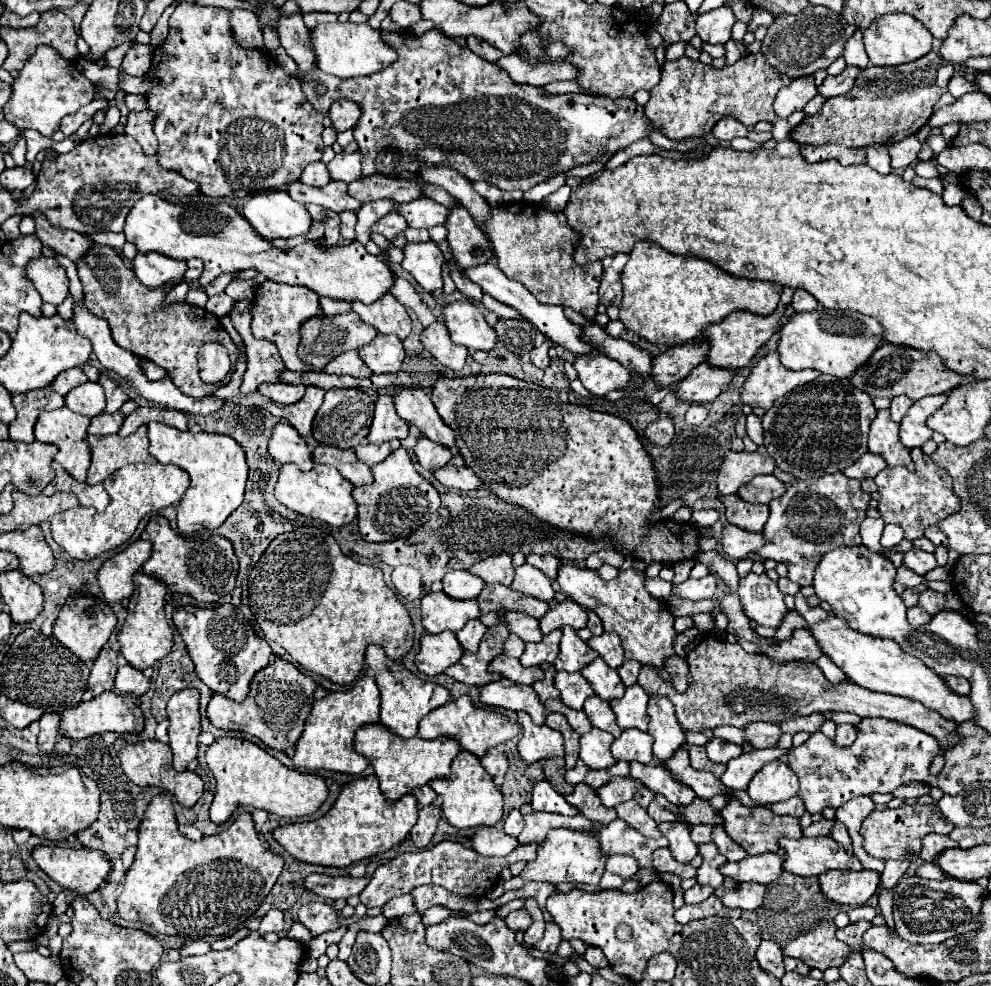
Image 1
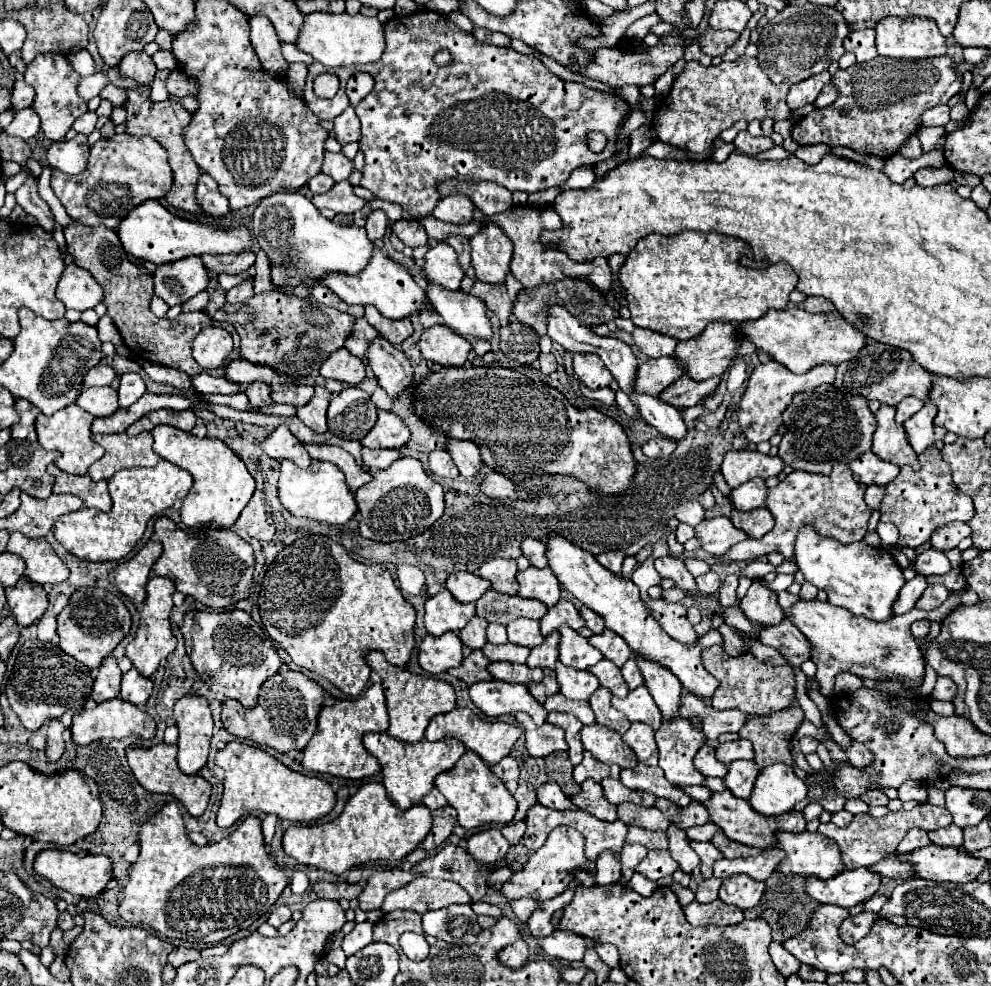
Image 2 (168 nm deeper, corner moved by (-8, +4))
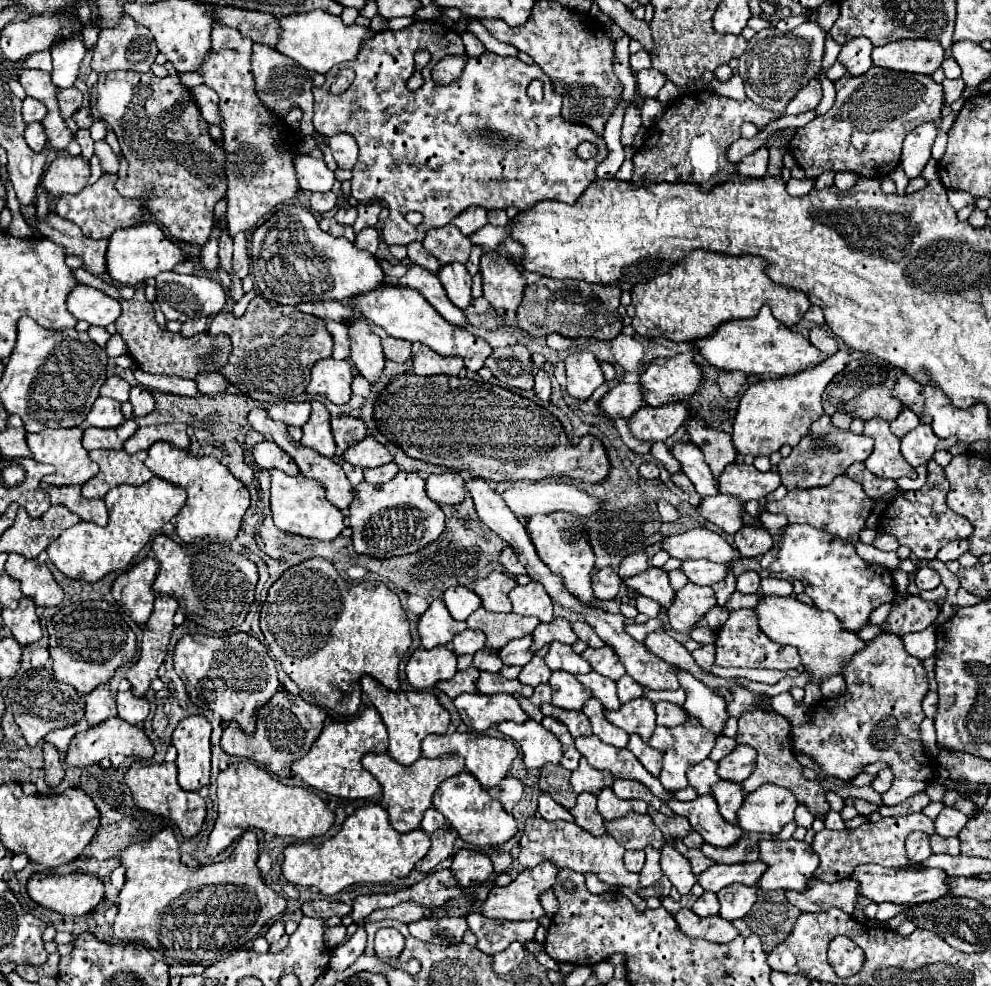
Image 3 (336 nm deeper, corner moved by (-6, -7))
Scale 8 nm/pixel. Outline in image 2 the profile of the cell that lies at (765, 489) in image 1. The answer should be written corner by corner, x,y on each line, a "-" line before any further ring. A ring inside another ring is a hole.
752,478
730,492
730,504
740,512
760,508
760,506
764,506
766,490
768,488
766,488
766,482
762,478

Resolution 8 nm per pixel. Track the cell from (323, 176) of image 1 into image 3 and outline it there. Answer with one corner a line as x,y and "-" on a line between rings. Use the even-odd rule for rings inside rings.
332,191
328,193
314,193
310,199
310,209
316,213
326,213
336,207
336,195

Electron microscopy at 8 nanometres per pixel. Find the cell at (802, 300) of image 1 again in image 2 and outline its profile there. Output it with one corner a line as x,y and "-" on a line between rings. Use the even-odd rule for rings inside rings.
808,296
808,298
806,298
806,302
804,302
804,310
806,310
806,312
810,312
810,314
820,314
820,312
828,314
828,312
834,312
836,308
834,308
828,300

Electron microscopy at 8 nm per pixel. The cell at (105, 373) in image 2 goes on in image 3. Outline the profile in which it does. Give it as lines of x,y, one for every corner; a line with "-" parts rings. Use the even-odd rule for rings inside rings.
108,377
100,389
100,397
110,397
110,399
116,399
120,403
128,401
128,391
130,391
130,385
122,379
122,377

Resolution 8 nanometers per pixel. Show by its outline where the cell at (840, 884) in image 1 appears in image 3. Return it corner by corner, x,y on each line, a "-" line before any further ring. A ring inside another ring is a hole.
810,881
804,893
786,891
786,899
802,909
802,911
826,911
830,907
838,907
848,915
854,913
858,907
858,885
854,881
838,881
838,883
824,883
824,881

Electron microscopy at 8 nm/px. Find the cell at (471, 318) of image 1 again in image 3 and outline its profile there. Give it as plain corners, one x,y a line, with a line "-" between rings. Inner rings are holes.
414,265
404,277
398,279
398,285
416,289
448,323
452,323
452,325
456,325
456,327
462,327
462,329
466,329
466,327
470,325
468,319
466,319
466,315
464,315
464,311
458,309
458,307
448,299
446,291
444,291
442,283
436,279
436,275
430,273
430,271
426,271
424,267

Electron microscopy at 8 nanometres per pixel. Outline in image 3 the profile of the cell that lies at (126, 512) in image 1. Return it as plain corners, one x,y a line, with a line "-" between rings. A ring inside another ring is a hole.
154,477
142,485
120,485
106,493
104,497
110,521
106,527
96,523
80,521
66,529
56,541
50,543
48,557
52,563
72,579
84,579
94,583
104,575
116,571
122,573
128,569
130,561
142,551
142,547
150,541
150,537
160,531
164,523
168,523
186,503
186,491
178,485
168,483
166,479

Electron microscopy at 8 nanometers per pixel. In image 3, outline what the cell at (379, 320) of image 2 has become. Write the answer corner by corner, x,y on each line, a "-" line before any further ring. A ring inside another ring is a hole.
370,323
370,329
382,339
382,347
384,347
384,357
392,359
396,363
404,363
412,351
410,351
410,341
402,341
402,339
394,339
390,335
386,335
384,329
378,329
378,325

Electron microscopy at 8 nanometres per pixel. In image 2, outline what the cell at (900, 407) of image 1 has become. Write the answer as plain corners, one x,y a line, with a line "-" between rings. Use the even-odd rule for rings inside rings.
904,398
904,402
900,402
900,406
896,406
896,422
906,422
910,416
914,416
920,408
924,406
922,400
918,398

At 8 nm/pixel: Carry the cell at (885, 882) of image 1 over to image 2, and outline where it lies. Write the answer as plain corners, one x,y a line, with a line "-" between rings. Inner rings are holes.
912,828
906,832
904,840
898,844
898,854
910,854
912,850
916,848
924,848
930,844
930,838
926,834
926,830
920,830
920,828

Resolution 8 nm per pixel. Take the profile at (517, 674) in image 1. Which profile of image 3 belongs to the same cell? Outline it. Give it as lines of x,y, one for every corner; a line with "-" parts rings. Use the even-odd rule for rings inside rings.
480,673
480,679
476,683
478,691
484,695
496,695
496,693
510,693
510,695
522,695
522,697
530,697
534,687
530,685
522,685
518,679
504,679
500,673

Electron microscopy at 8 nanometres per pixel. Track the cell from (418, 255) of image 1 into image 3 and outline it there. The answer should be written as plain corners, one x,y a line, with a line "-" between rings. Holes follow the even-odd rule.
442,265
442,269
436,273
440,283
444,285
448,299
460,307
466,309
472,301
470,287
472,287
472,277
468,275
464,265

